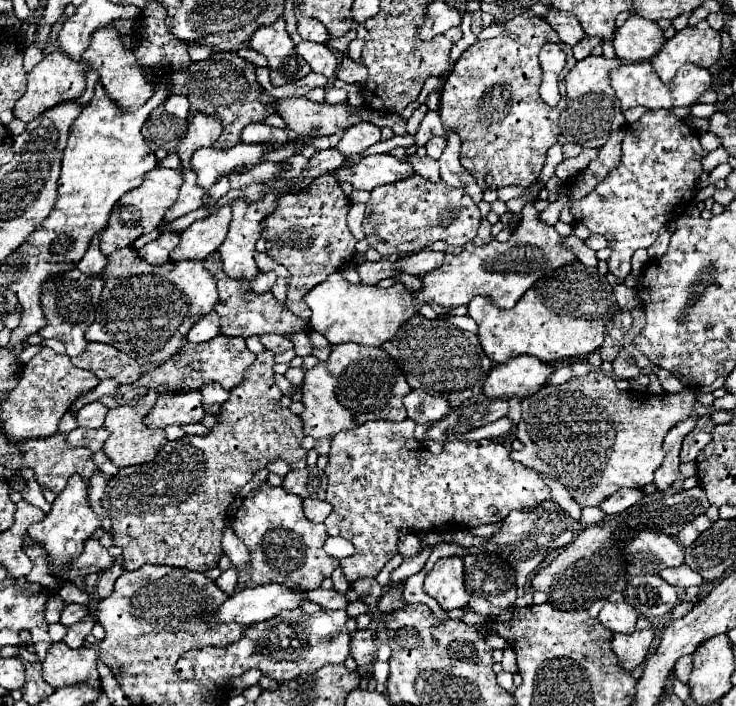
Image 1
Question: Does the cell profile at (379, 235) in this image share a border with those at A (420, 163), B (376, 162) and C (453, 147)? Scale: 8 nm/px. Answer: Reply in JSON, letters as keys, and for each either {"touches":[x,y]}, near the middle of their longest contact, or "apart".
{"A":{"touches":[425,177]},"B":{"touches":[392,182]},"C":{"touches":[460,188]}}

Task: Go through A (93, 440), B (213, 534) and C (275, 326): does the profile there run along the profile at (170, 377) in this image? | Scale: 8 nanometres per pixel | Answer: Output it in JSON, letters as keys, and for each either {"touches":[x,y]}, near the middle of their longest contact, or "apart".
{"A":"apart","B":{"touches":[244,375]},"C":{"touches":[233,336]}}

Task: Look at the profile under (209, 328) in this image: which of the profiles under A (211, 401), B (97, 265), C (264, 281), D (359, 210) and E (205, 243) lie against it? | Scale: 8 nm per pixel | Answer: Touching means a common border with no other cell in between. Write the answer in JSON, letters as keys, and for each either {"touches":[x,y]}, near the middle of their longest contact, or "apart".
{"A":"apart","B":"apart","C":"apart","D":"apart","E":"apart"}

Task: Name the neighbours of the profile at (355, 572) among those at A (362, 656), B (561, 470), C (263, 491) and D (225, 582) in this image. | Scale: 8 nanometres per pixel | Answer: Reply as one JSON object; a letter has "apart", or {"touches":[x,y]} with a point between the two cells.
{"A":"apart","B":{"touches":[521,463]},"C":{"touches":[326,528]},"D":"apart"}

